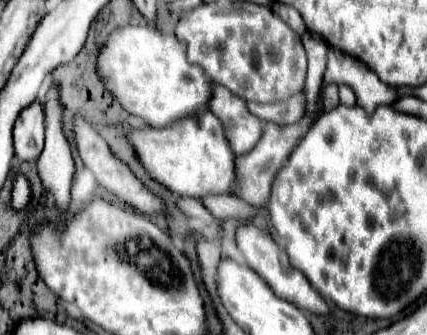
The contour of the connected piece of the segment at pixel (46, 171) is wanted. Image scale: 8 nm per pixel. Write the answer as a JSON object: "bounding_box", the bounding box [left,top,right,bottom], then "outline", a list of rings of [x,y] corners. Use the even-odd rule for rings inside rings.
{"bounding_box":[36,82,74,214],"outline":[[[56,82],[48,84],[44,98],[46,98],[46,146],[36,160],[38,176],[42,180],[44,190],[54,196],[58,212],[64,214],[70,206],[70,184],[72,184],[72,176],[74,176],[74,160],[72,160],[72,154],[70,154],[70,144],[68,144],[68,140],[64,136],[64,130],[62,130],[64,108],[62,108],[62,102],[60,102],[60,90],[58,90]]]}

